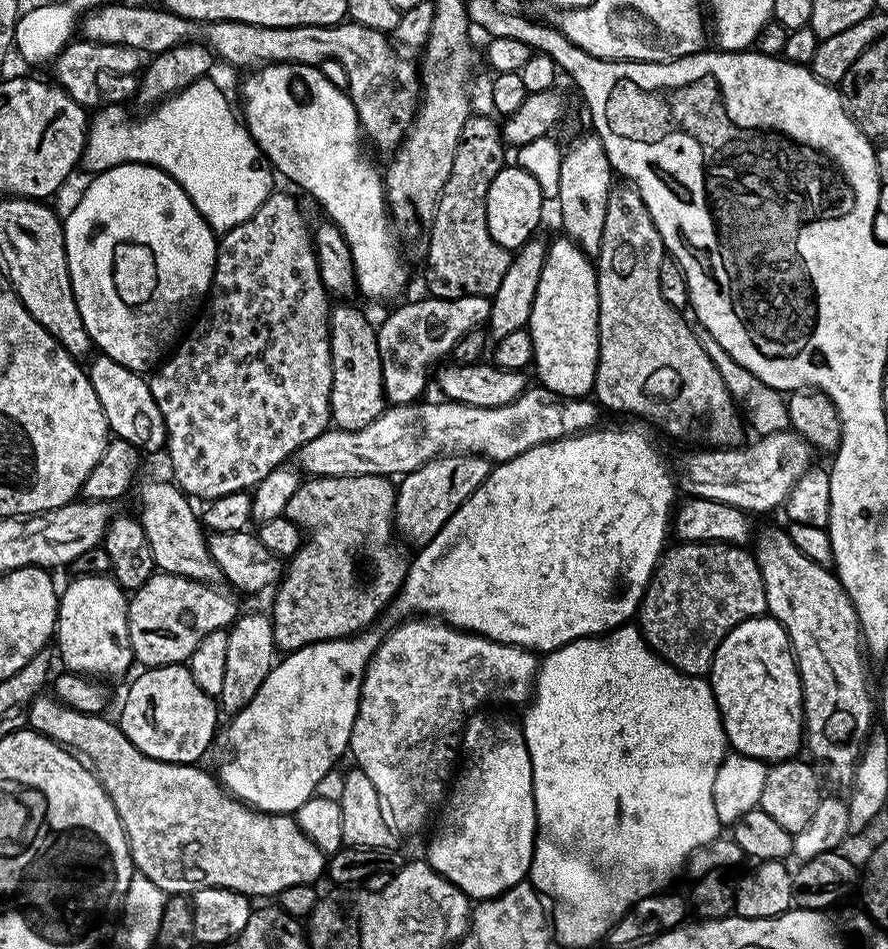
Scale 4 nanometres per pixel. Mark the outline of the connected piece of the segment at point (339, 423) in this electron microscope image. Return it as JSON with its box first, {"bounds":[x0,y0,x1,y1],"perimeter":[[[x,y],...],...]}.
{"bounds":[328,302,386,430],"perimeter":[[[340,302],[328,313],[332,358],[331,423],[342,430],[362,430],[384,413],[386,397],[382,382],[382,358],[378,354],[376,328],[352,302]]]}

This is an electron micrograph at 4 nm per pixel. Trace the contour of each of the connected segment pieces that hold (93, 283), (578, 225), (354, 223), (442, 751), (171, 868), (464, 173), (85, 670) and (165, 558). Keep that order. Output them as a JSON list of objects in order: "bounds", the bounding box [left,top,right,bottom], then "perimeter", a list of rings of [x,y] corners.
[{"bounds":[62,164,218,374],"perimeter":[[[119,164],[95,173],[89,180],[92,181],[88,189],[81,194],[72,213],[62,220],[78,314],[82,314],[89,341],[95,347],[97,344],[103,355],[144,374],[177,343],[180,327],[193,319],[192,311],[199,304],[201,307],[205,303],[216,269],[218,236],[198,214],[179,182],[160,168],[150,164]]]},{"bounds":[555,134,614,258],"perimeter":[[[594,134],[580,136],[572,144],[572,149],[565,151],[562,155],[562,178],[558,182],[558,194],[555,203],[560,204],[560,224],[564,227],[563,235],[574,241],[589,258],[600,255],[602,246],[602,232],[606,230],[606,206],[612,197],[614,187],[614,173],[612,163],[608,161],[606,150],[602,142]]]},{"bounds":[240,64,408,300],"perimeter":[[[268,64],[262,69],[249,71],[245,76],[240,88],[240,96],[244,99],[242,119],[265,161],[277,173],[280,171],[286,179],[293,180],[302,191],[309,192],[324,207],[328,215],[325,217],[340,229],[354,258],[359,295],[369,296],[372,300],[388,300],[398,295],[408,276],[400,265],[401,249],[390,223],[388,202],[384,199],[382,172],[364,157],[364,148],[360,145],[360,120],[347,91],[334,86],[319,67],[304,64]]]},{"bounds":[350,618,538,834],"perimeter":[[[408,618],[403,622],[400,622],[400,625],[397,626],[396,629],[393,630],[389,636],[385,635],[383,639],[381,639],[380,645],[376,647],[376,653],[372,655],[372,661],[368,664],[368,669],[364,671],[364,681],[362,682],[362,686],[360,687],[360,701],[358,702],[358,710],[356,711],[356,717],[354,718],[354,730],[352,731],[352,742],[350,745],[350,756],[353,756],[355,767],[361,768],[362,771],[366,774],[366,778],[370,778],[371,784],[374,785],[374,790],[378,790],[378,798],[380,799],[380,803],[384,806],[384,811],[395,831],[397,833],[403,834],[403,832],[416,832],[420,827],[423,826],[424,823],[427,822],[428,819],[432,816],[432,811],[435,810],[436,807],[439,806],[440,803],[445,803],[446,800],[446,788],[444,792],[444,783],[451,781],[454,776],[454,768],[452,772],[452,759],[455,756],[458,756],[457,749],[461,747],[462,737],[464,735],[464,725],[468,723],[470,717],[477,710],[480,710],[480,707],[483,706],[484,703],[487,702],[488,696],[493,700],[496,704],[521,704],[521,706],[527,705],[529,701],[531,701],[534,695],[534,685],[536,682],[536,673],[538,671],[538,660],[535,655],[529,649],[526,648],[515,648],[512,644],[500,644],[497,640],[487,640],[484,636],[477,636],[471,632],[465,632],[459,628],[452,627],[451,624],[446,624],[443,622],[429,622],[424,618]]]},{"bounds":[26,694,326,898],"perimeter":[[[41,694],[32,699],[32,705],[28,707],[26,724],[33,732],[50,738],[56,744],[61,744],[63,748],[83,758],[90,765],[92,771],[100,780],[100,784],[106,790],[106,794],[114,802],[114,810],[118,810],[118,818],[122,822],[124,833],[128,839],[128,849],[132,855],[132,862],[135,871],[139,875],[150,878],[150,882],[155,882],[156,885],[162,886],[162,890],[169,894],[191,894],[203,888],[229,888],[235,892],[241,892],[249,898],[257,898],[256,896],[272,896],[272,898],[276,898],[279,897],[282,890],[286,890],[286,886],[316,884],[323,872],[325,875],[326,854],[322,850],[318,850],[318,846],[314,846],[314,842],[310,842],[310,838],[306,838],[306,834],[296,825],[295,819],[291,815],[269,814],[257,812],[255,808],[249,808],[243,800],[237,800],[231,792],[225,790],[211,771],[203,772],[200,766],[196,764],[171,764],[170,762],[162,762],[149,756],[143,756],[138,750],[138,746],[134,746],[126,738],[126,734],[120,728],[119,723],[112,721],[111,724],[106,717],[107,715],[104,714],[98,716],[82,714],[78,710],[66,706],[61,700],[57,700],[55,695]]]},{"bounds":[424,115,513,300],"perimeter":[[[469,115],[466,126],[462,126],[462,138],[458,142],[458,150],[454,154],[454,166],[450,170],[450,178],[446,178],[446,186],[442,186],[442,198],[438,202],[438,210],[434,214],[434,222],[428,231],[428,265],[424,268],[424,280],[428,283],[429,297],[438,300],[453,300],[467,296],[495,296],[498,286],[502,286],[502,278],[506,278],[506,270],[510,270],[513,253],[509,249],[498,246],[494,238],[490,238],[490,226],[486,226],[486,194],[490,190],[490,182],[506,167],[504,160],[506,145],[502,139],[502,128],[488,116]]]},{"bounds":[54,574,134,678],"perimeter":[[[108,574],[76,576],[70,580],[59,593],[56,609],[54,648],[56,644],[59,663],[61,660],[67,671],[89,678],[122,675],[134,664],[128,637],[129,597],[125,589]]]},{"bounds":[138,480,221,584],"perimeter":[[[148,480],[140,488],[140,512],[138,519],[146,530],[146,542],[150,542],[150,554],[154,554],[157,569],[175,576],[185,576],[203,584],[221,583],[218,562],[210,558],[206,529],[201,517],[192,509],[193,501],[185,496],[175,483],[164,480]]]}]

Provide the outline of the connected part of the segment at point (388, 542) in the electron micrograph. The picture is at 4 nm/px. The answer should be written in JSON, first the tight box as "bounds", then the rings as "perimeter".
{"bounds":[270,476,410,654],"perimeter":[[[313,476],[301,479],[298,490],[286,502],[283,516],[299,528],[316,532],[312,548],[301,546],[287,561],[286,571],[275,585],[276,601],[270,619],[274,642],[281,653],[287,654],[316,644],[320,640],[347,640],[373,627],[383,608],[387,609],[408,573],[410,552],[403,543],[392,541],[396,526],[397,485],[387,476]]]}

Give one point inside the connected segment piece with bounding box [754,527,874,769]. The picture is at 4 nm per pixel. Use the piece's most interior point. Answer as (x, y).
(807, 599)

